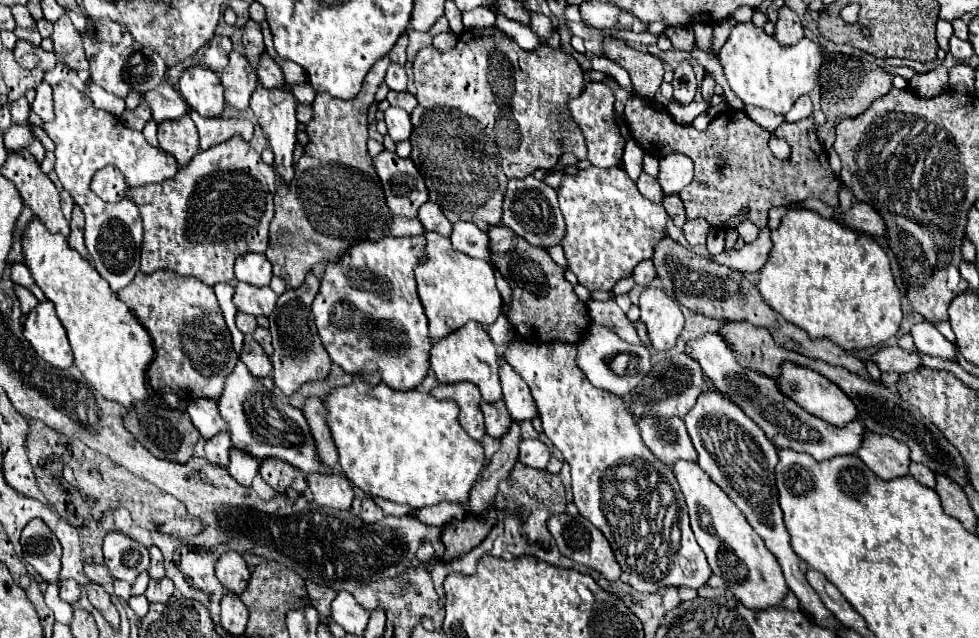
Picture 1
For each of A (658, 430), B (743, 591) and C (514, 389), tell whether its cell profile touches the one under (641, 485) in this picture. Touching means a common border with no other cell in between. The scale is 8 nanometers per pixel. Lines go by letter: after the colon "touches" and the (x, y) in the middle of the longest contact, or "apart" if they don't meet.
A: touches (648, 447)
B: touches (689, 521)
C: touches (525, 382)

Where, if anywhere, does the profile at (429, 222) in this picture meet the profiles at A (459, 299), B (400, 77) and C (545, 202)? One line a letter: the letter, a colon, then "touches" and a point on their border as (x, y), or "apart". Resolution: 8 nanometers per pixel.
A: touches (438, 233)
B: apart
C: apart

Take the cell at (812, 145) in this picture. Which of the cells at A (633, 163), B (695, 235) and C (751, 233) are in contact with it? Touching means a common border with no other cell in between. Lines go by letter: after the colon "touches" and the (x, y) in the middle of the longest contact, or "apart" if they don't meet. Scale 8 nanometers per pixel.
A: touches (638, 144)
B: touches (701, 218)
C: touches (754, 223)

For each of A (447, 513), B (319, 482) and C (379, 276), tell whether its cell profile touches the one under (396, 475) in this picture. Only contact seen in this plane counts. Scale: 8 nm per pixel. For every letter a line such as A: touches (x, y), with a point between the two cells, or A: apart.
A: touches (439, 503)
B: touches (348, 479)
C: touches (384, 383)

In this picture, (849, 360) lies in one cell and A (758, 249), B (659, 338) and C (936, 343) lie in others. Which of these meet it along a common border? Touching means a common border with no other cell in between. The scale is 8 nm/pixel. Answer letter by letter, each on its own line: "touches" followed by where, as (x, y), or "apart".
A: touches (728, 267)
B: touches (671, 297)
C: apart

